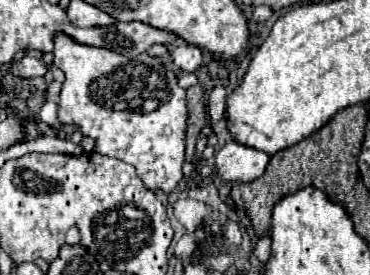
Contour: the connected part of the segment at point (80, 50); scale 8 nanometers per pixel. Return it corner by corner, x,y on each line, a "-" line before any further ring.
56,32
56,34
54,34
54,66
58,66
58,68
66,74
66,80
64,80
62,92
60,92
60,100
58,100
58,118
60,118
60,122
64,122
64,124
74,122
74,124
78,124
78,128
80,128
86,136
94,138
94,140
96,140
94,152
104,154
104,156
110,156
110,158
118,158
118,160
124,160
124,162
132,164
132,166
136,168
136,174
138,174
138,176
142,178
142,182
146,184
146,188
150,188
150,190
160,188
160,190
164,190
166,194
172,192
172,190
178,186
178,182
184,178
184,174
182,174
184,146
186,146
186,144
184,144
184,134
186,134
186,118
188,118
188,110
186,110
186,90
178,86
176,74
174,74
172,70
168,70
166,66
158,64
158,60
152,58
152,56
148,56
146,52
140,54
140,56
136,56
136,58
128,58
128,56
122,56
122,54
118,54
118,52
114,52
114,50
94,48
94,46
88,46
88,44
78,44
74,38
66,36
64,32

